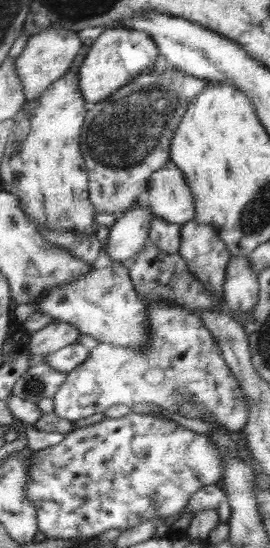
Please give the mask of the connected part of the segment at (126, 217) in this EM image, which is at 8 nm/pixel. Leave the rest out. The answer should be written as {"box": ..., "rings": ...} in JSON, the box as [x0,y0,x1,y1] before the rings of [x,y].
{"box":[106,192,154,263],"rings":[[[144,192],[132,203],[132,206],[118,216],[114,226],[110,227],[106,252],[112,262],[126,263],[140,251],[147,242],[148,232],[154,214]]]}

